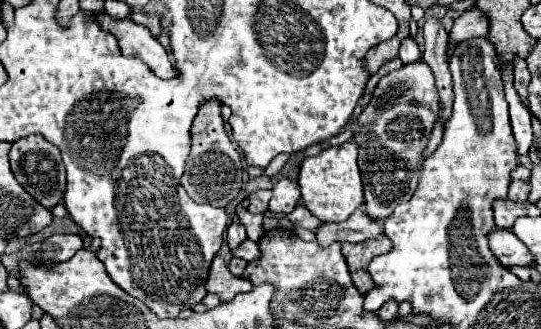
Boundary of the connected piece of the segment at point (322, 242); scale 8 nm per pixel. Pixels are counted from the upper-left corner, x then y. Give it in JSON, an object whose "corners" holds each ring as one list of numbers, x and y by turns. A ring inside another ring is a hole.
{"corners":[[361,206,345,222,321,224,315,230,315,236,319,246,331,246,333,242,363,242,369,238,383,236,383,224,369,218]]}

